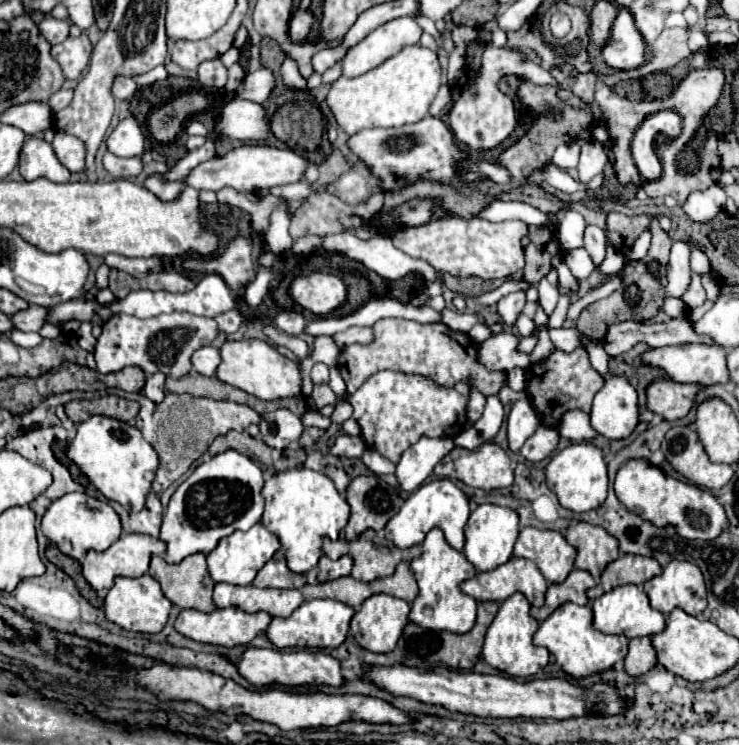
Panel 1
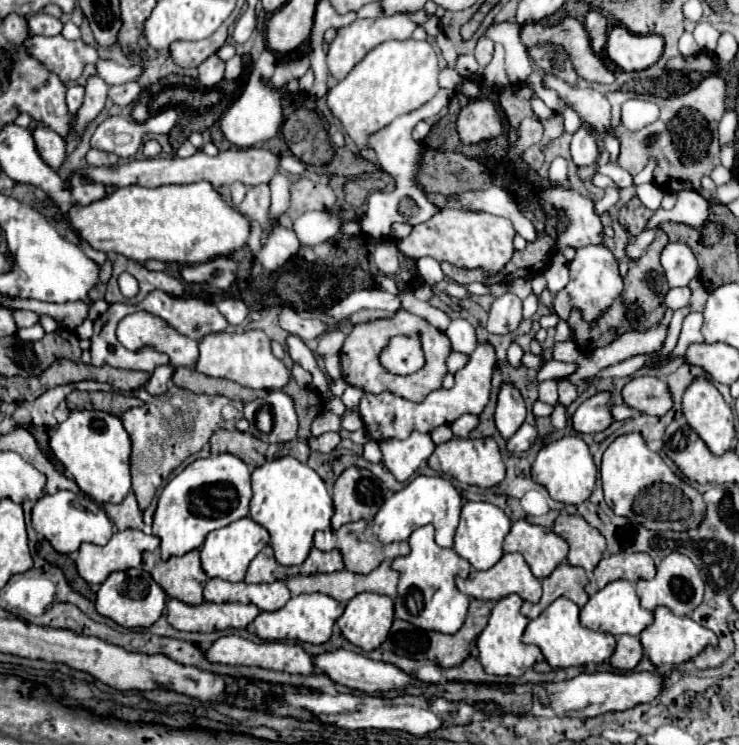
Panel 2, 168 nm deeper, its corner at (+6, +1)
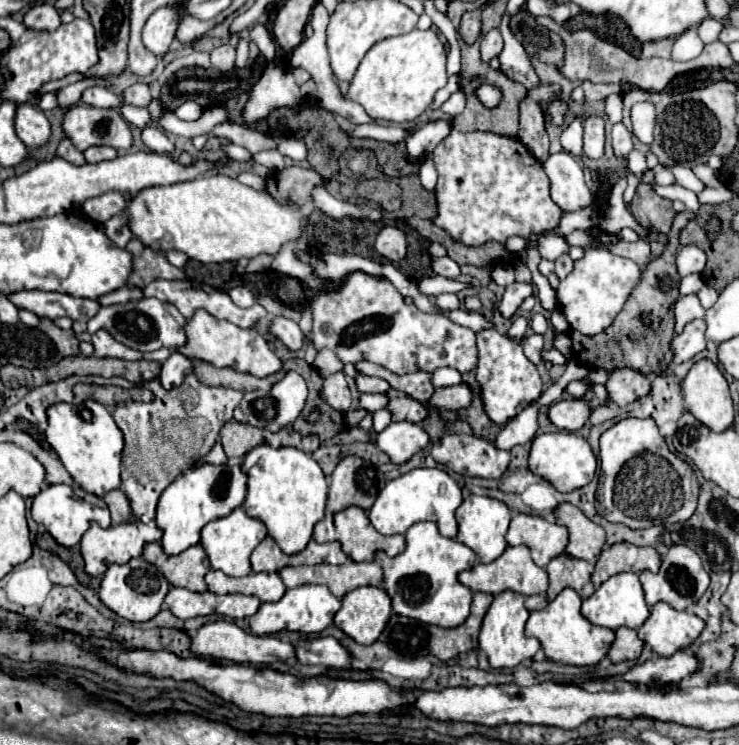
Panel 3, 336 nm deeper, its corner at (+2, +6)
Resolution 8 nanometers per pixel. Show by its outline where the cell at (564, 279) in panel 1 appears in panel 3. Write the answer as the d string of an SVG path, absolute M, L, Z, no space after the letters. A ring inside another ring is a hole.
M577 399L577 401L553 403L547 411L547 417L559 429L579 431L589 421L589 413L591 413L591 407L583 399Z

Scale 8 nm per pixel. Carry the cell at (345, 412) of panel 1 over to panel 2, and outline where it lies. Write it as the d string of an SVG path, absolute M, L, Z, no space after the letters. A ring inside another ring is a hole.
M347 386L347 390L343 392L343 396L341 396L341 400L343 400L343 404L345 404L345 408L347 408L347 412L351 412L351 410L355 410L357 408L357 404L359 404L359 400L361 400L361 396L363 396L365 392L361 390L361 388L355 388L355 386Z

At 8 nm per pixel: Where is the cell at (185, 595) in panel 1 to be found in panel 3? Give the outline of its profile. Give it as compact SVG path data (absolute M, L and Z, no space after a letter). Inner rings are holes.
M147 543L143 547L143 559L153 563L171 585L185 587L189 591L203 593L207 591L205 575L211 569L207 553L201 545L193 545L179 555L167 557L159 543Z

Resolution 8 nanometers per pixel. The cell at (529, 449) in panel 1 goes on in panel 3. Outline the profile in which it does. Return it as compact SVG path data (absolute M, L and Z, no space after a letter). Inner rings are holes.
M537 403L529 405L511 421L507 421L505 427L495 435L493 445L509 451L515 445L529 443L535 437L535 433L537 433Z

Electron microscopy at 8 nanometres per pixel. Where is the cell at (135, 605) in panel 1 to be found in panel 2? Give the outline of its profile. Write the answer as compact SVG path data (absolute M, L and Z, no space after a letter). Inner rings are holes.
M131 568L127 572L113 572L109 574L109 578L101 584L99 592L97 592L97 612L105 618L111 618L113 622L125 626L125 628L149 628L153 626L163 608L165 608L167 596L161 590L161 586L141 568Z

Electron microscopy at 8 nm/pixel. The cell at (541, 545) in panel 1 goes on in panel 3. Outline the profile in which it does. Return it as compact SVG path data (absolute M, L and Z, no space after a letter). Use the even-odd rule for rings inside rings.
M517 513L511 519L507 531L507 543L529 547L535 565L545 567L553 557L565 551L567 529L563 529L563 525L549 523L541 517Z

